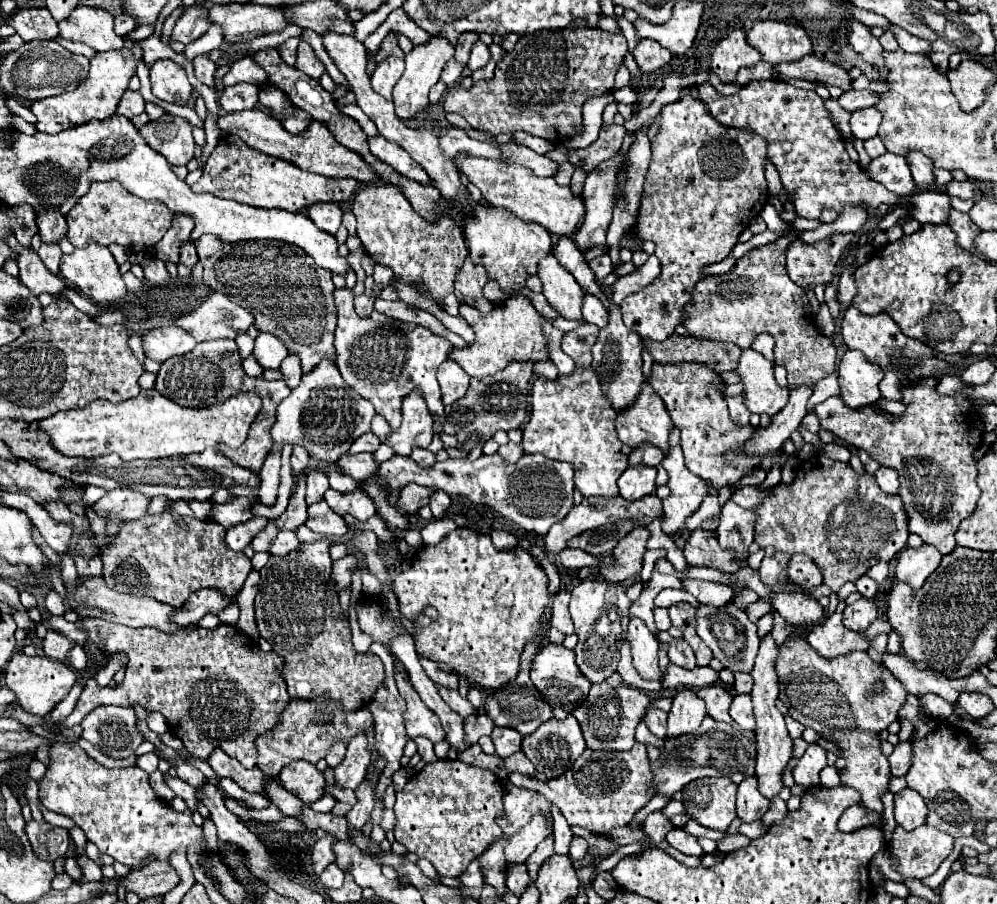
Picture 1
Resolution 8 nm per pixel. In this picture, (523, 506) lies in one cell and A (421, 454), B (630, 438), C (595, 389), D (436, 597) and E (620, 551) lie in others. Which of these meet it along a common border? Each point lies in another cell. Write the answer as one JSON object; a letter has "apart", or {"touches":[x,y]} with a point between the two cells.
{"A":{"touches":[421,465]},"B":"apart","C":{"touches":[559,460]},"D":"apart","E":"apart"}

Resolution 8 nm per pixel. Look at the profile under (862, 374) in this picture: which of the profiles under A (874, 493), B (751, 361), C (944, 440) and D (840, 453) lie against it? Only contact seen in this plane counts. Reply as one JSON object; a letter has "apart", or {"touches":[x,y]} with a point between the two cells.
{"A":"apart","B":"apart","C":{"touches":[853,407]},"D":"apart"}

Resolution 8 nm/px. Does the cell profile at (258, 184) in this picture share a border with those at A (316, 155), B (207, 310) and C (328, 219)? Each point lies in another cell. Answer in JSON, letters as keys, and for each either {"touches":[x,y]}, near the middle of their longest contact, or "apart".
{"A":{"touches":[292,161]},"B":"apart","C":{"touches":[322,201]}}

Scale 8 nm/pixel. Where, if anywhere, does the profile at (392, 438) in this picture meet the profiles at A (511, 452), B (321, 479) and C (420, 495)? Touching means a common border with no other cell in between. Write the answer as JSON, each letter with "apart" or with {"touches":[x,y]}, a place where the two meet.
{"A":"apart","B":"apart","C":"apart"}

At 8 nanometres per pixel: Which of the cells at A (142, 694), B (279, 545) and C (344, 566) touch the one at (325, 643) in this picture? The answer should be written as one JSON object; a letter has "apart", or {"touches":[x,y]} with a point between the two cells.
{"A":{"touches":[283,672]},"B":{"touches":[287,553]},"C":{"touches":[332,579]}}

